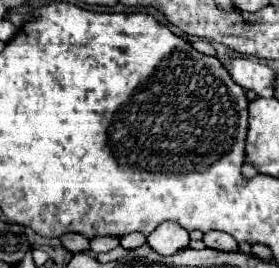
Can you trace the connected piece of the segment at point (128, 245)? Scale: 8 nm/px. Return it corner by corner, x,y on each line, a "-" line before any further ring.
129,233
129,235
125,235
125,237
121,239
121,247
125,247
125,249
137,249
137,247
141,247
145,241
147,241
147,237
145,237
143,233

